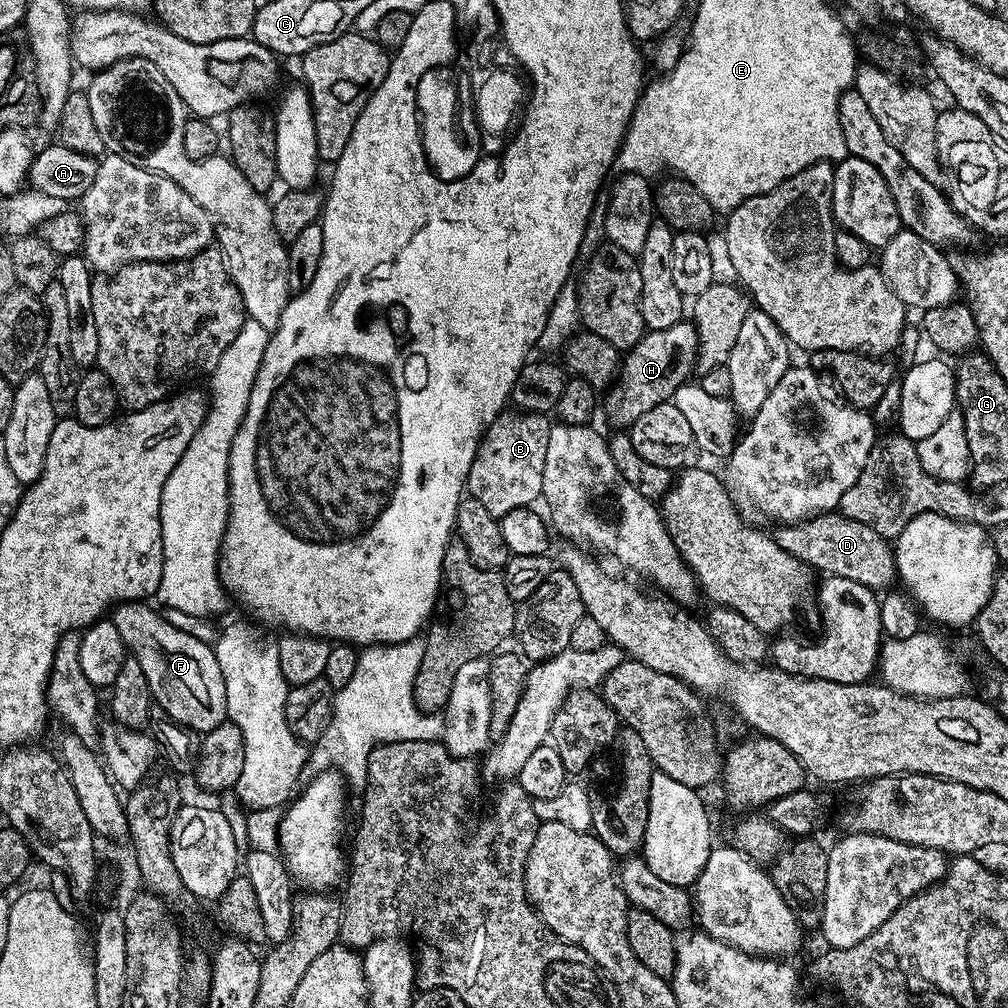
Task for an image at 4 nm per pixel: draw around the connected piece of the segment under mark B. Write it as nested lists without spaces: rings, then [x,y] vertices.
[[[505,410],[484,432],[476,451],[466,492],[482,502],[494,517],[535,505],[542,496],[542,469],[546,466],[546,442],[550,438],[550,420],[538,412]]]

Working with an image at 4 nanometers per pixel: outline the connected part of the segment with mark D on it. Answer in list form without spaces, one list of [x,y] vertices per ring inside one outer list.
[[[835,511],[802,520],[795,526],[783,527],[775,533],[776,543],[794,557],[798,557],[817,573],[828,576],[850,578],[862,582],[862,586],[873,590],[888,588],[897,579],[894,548],[885,537],[878,535],[870,526],[851,520]]]

